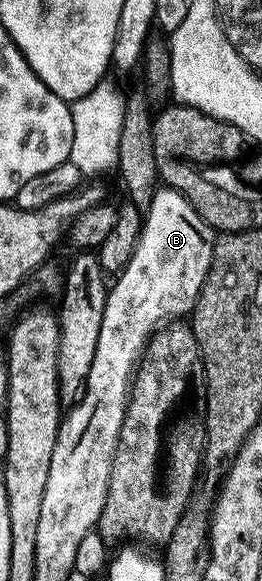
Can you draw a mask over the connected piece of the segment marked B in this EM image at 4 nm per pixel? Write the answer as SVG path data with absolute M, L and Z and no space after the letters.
M163 186L154 193L145 211L143 229L133 258L127 263L127 269L118 273L116 280L119 281L110 285L101 334L97 338L97 354L93 354L93 366L89 370L85 391L78 403L66 413L71 419L71 428L67 428L71 436L75 436L75 432L83 432L83 428L87 428L93 438L110 439L116 435L118 421L114 416L99 412L99 416L91 419L95 400L111 400L116 408L123 405L123 398L130 395L137 365L148 347L147 339L154 334L155 327L157 332L164 322L178 321L195 307L195 300L207 283L216 239L213 229L177 190Z

